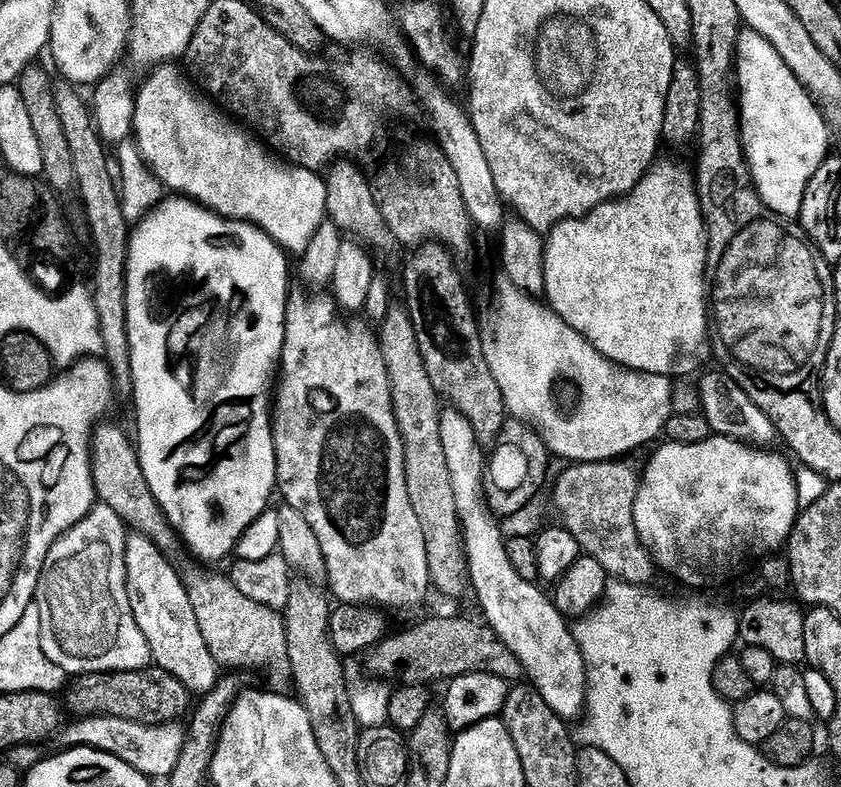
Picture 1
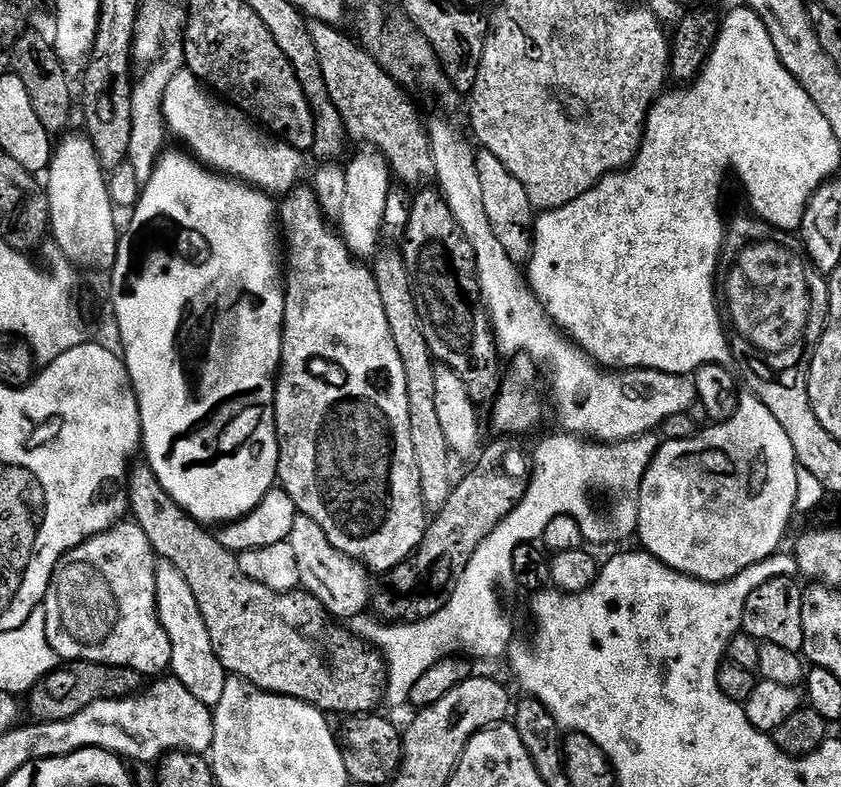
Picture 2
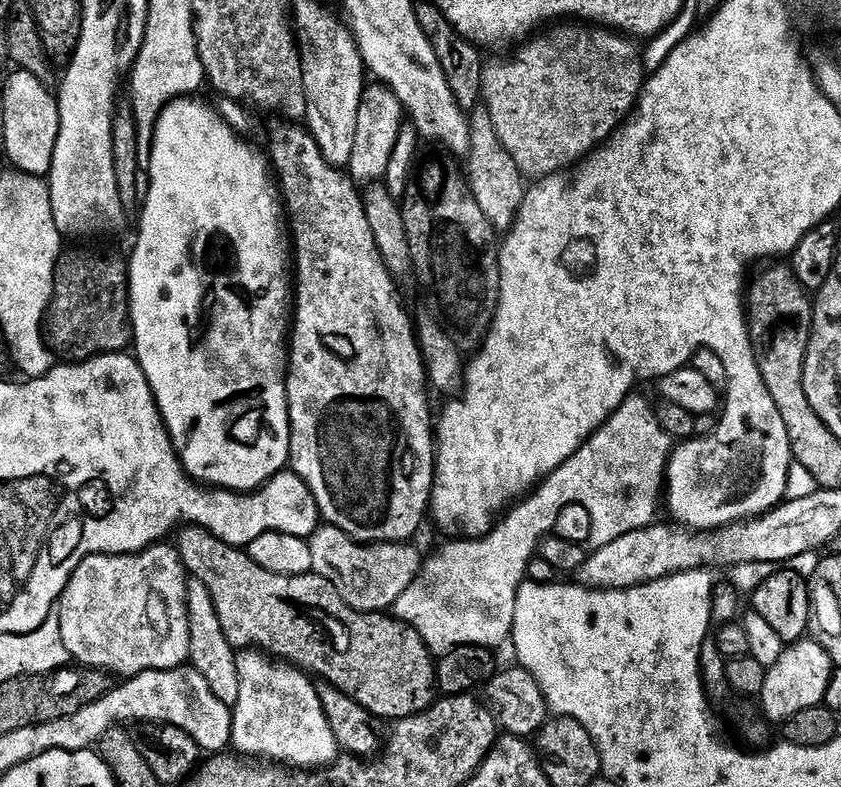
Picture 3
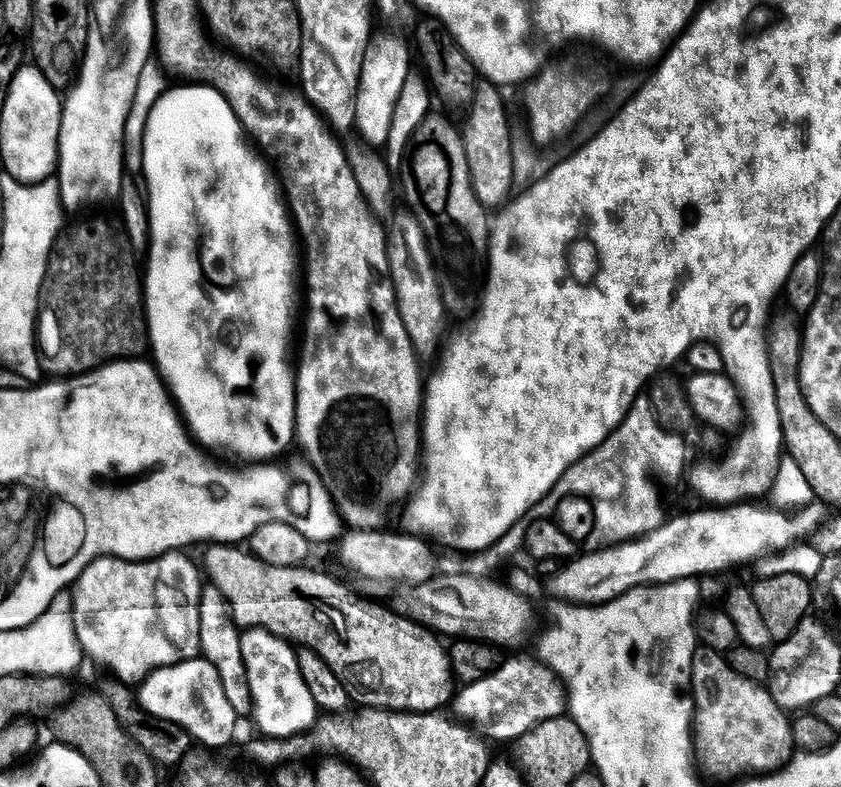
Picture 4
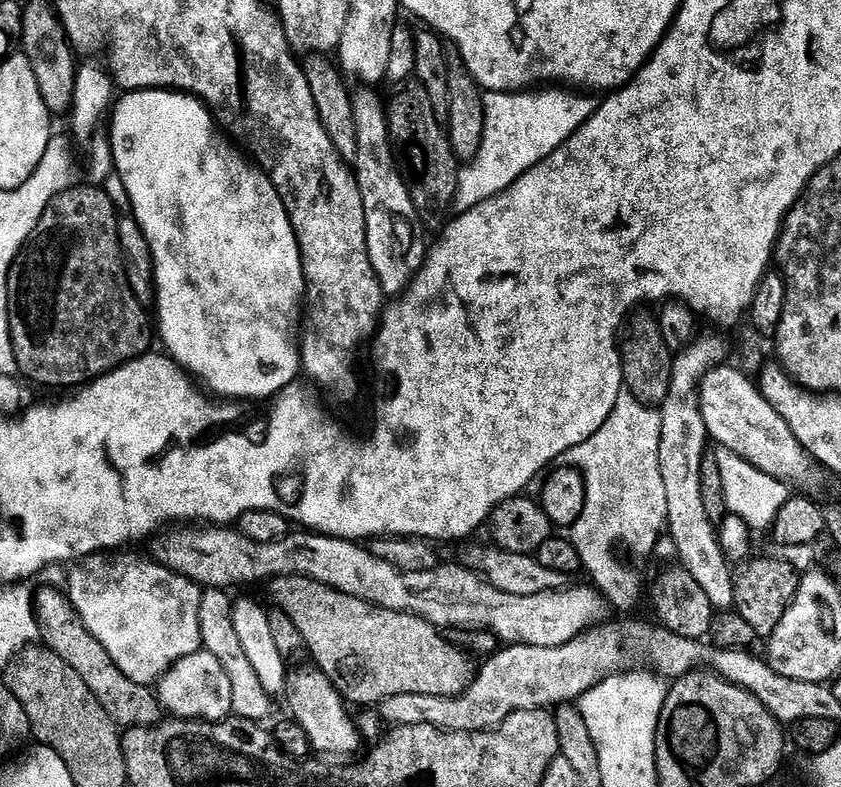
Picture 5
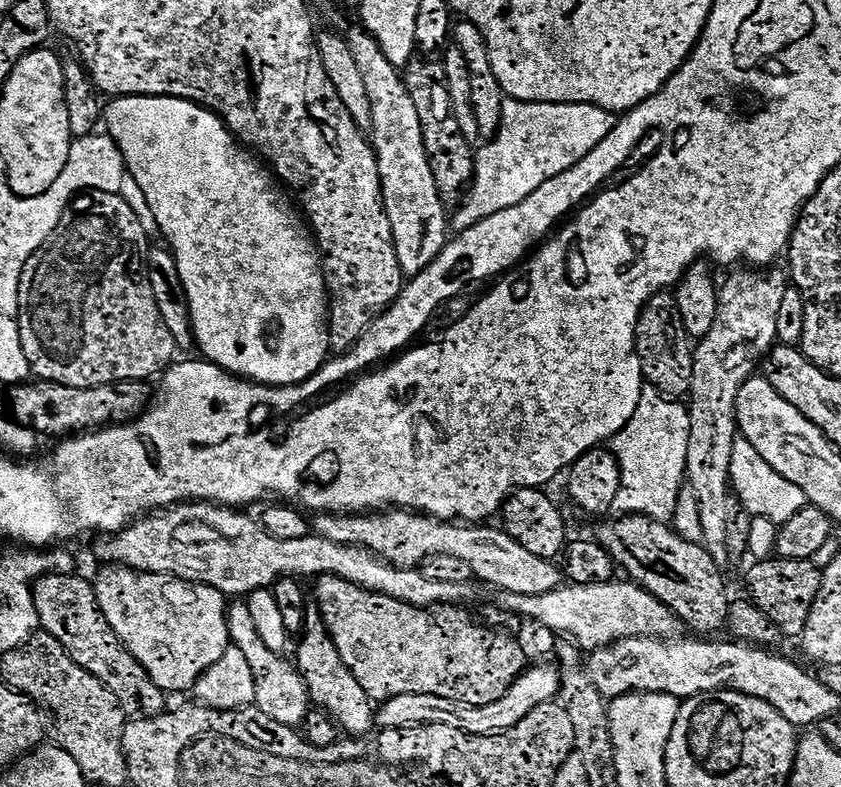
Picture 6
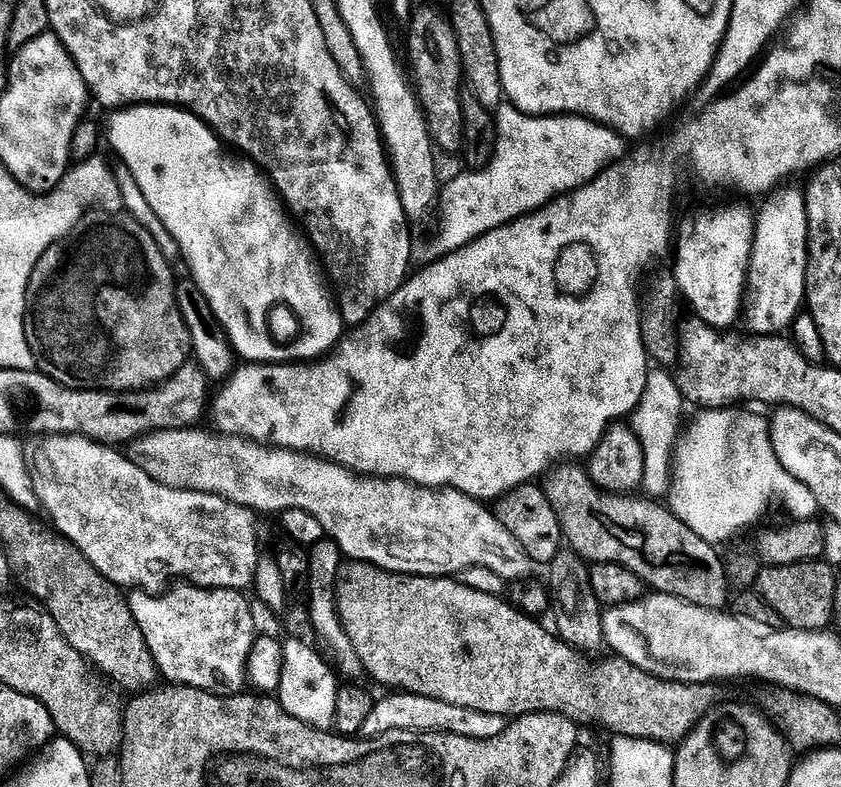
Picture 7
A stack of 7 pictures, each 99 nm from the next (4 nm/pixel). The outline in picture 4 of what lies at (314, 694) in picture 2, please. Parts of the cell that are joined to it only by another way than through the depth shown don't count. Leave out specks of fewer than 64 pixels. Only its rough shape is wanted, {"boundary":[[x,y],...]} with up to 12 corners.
{"boundary":[[240,546],[202,568],[241,629],[309,644],[365,708],[436,714],[433,629]]}

